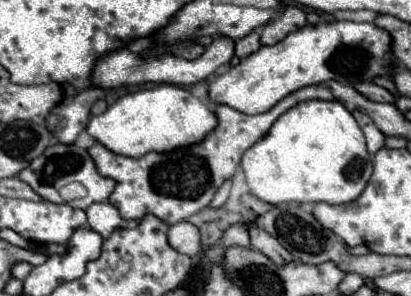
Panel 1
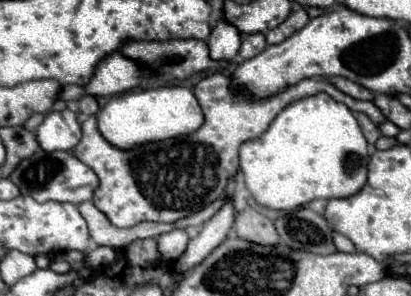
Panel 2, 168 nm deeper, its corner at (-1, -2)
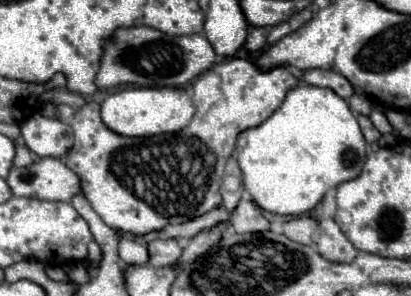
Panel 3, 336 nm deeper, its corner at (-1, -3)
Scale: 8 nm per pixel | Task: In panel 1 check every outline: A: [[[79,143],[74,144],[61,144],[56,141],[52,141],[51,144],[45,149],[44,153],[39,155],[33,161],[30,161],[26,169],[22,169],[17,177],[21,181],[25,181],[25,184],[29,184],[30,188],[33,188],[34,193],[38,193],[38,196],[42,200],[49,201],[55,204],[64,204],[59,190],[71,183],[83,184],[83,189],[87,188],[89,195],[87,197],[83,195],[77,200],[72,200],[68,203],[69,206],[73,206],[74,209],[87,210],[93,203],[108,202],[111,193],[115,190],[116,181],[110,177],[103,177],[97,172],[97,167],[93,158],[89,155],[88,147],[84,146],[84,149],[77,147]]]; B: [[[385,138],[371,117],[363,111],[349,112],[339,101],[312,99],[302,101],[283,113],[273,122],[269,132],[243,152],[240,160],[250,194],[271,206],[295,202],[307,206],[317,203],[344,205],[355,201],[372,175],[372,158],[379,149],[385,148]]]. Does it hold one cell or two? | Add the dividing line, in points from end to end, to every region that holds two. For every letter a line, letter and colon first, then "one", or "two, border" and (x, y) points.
A: one
B: two, border (352, 112), (352, 117), (364, 137), (366, 151), (372, 157)

